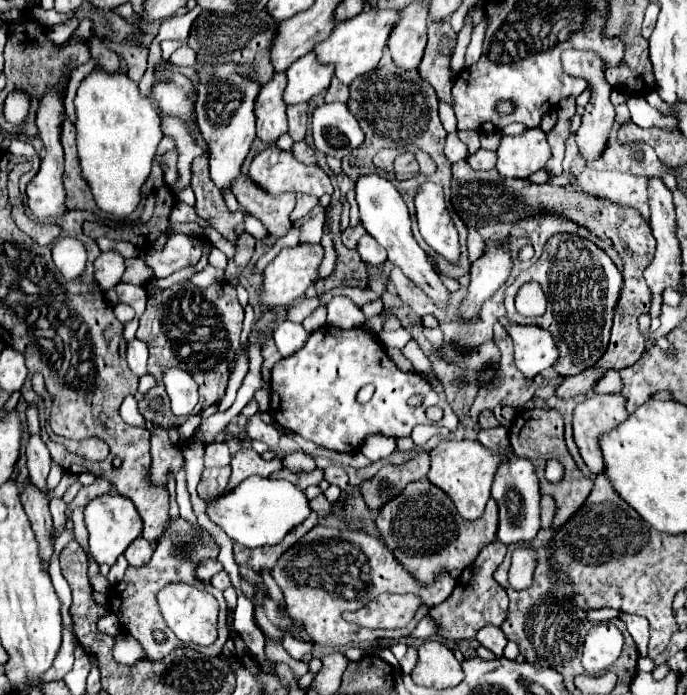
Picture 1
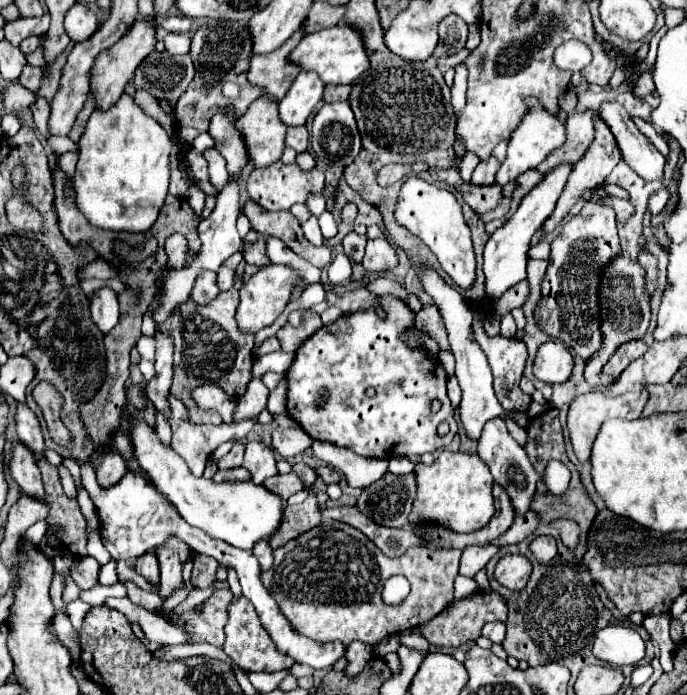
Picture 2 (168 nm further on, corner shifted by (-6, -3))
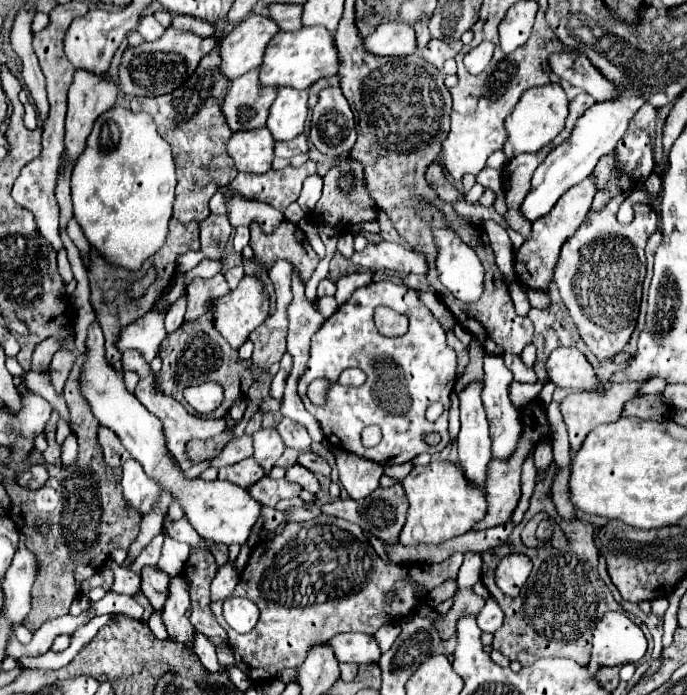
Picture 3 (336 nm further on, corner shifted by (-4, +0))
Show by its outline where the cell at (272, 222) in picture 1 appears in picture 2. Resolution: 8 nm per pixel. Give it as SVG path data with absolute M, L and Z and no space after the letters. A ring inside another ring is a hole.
M246 201L244 213L250 219L252 229L256 229L260 235L274 235L274 237L282 239L296 255L300 255L302 259L308 259L312 265L324 269L332 263L330 249L324 245L322 247L312 245L302 235L300 223L288 209L280 211L280 213L272 213L254 201Z

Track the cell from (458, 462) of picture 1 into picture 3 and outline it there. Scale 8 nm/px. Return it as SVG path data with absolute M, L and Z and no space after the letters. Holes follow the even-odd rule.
M432 460L426 466L414 466L404 480L404 490L410 502L406 524L400 534L404 546L418 544L442 544L472 530L486 514L486 498L482 492L470 488L462 470L452 462Z

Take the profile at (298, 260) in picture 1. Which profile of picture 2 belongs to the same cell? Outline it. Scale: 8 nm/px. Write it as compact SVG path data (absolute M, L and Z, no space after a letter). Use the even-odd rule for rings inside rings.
M266 265L262 269L258 269L242 287L240 291L240 305L236 311L236 321L238 327L244 333L256 333L262 327L268 327L274 323L274 319L284 311L292 291L300 285L300 277L296 275L296 271L292 271L290 267L284 265Z

